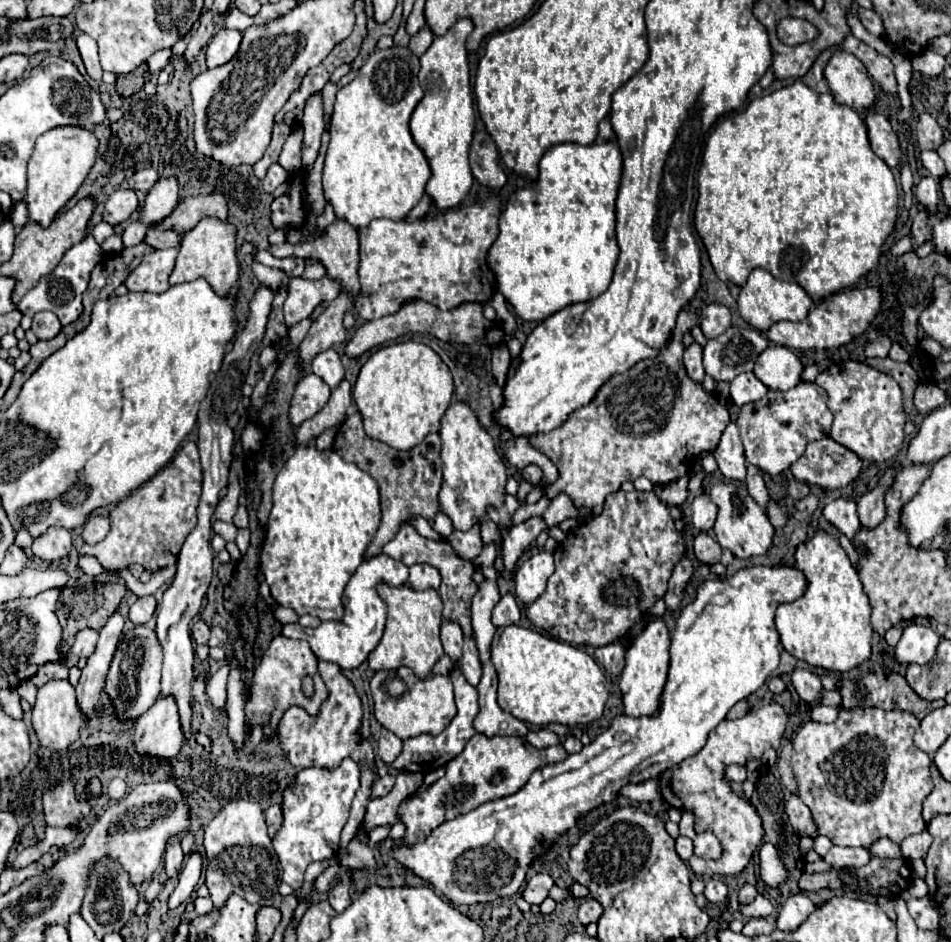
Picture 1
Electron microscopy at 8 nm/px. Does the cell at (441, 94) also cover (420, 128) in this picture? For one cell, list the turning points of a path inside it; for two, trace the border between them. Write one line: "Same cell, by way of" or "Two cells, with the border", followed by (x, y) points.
Same cell, by way of (430, 114)

